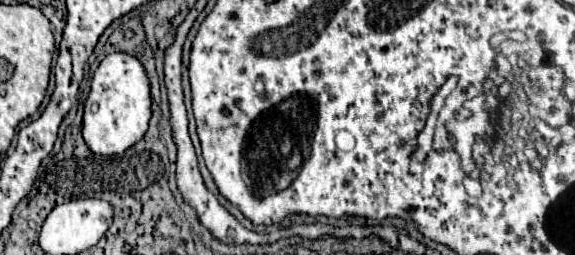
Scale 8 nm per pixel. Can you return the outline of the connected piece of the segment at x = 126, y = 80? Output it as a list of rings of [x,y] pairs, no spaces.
[[[123,51],[107,55],[93,73],[83,115],[83,139],[97,155],[121,155],[143,139],[151,119],[151,83],[143,63]]]

